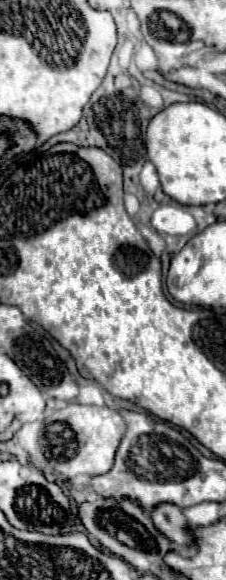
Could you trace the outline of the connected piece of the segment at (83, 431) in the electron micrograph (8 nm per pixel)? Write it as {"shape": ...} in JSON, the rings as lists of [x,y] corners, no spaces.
{"shape":[[[68,403],[64,409],[52,413],[44,419],[44,457],[48,463],[60,471],[66,479],[76,475],[102,475],[112,469],[114,453],[126,431],[126,423],[118,411],[98,405]]]}

